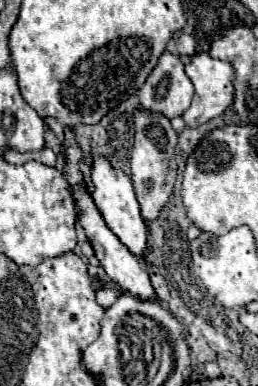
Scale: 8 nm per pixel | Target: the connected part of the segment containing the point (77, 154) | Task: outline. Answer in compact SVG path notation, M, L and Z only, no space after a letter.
M66 129L66 141L64 141L64 147L66 147L66 169L64 169L64 175L72 187L72 197L76 201L76 209L78 209L78 217L80 217L80 223L86 231L86 237L88 241L92 243L94 247L94 253L100 261L100 265L104 267L106 275L110 277L110 281L114 281L124 293L130 293L132 297L138 297L142 301L158 301L156 297L156 291L150 283L150 277L148 277L148 271L146 271L146 265L140 265L140 261L136 261L136 257L132 257L132 253L128 253L128 249L124 249L124 245L120 245L120 241L116 241L116 237L112 237L112 231L104 225L104 219L100 217L100 211L96 209L92 197L88 195L86 187L84 187L84 181L82 181L82 173L78 169L78 161L82 159L82 149L78 147L76 143L76 135Z

